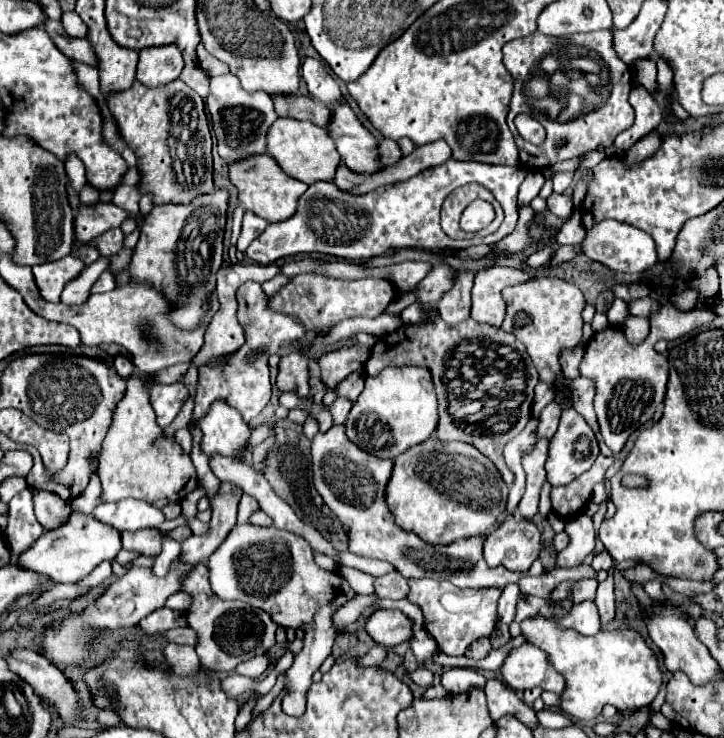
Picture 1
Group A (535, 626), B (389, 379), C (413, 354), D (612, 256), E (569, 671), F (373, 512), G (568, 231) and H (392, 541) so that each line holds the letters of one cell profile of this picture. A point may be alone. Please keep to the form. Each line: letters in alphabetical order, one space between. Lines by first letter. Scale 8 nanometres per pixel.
A E
B
C
D
F H
G

